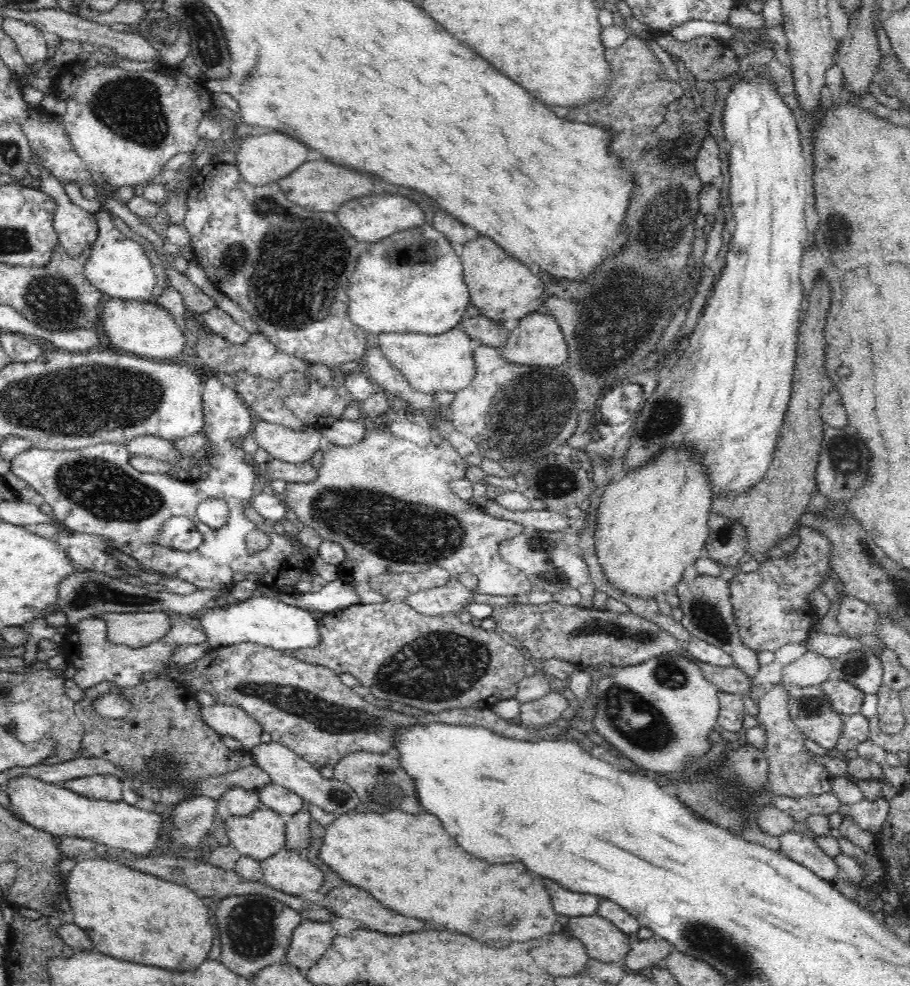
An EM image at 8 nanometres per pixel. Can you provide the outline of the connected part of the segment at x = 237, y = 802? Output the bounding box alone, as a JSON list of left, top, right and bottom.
[218,788,262,821]

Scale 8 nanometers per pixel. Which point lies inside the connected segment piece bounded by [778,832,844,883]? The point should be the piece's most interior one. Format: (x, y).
(802, 847)

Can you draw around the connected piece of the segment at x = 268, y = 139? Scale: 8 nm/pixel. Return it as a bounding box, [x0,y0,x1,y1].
[235,131,308,185]

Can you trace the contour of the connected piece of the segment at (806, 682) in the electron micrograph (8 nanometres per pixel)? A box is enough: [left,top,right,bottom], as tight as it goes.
[783,652,833,687]

